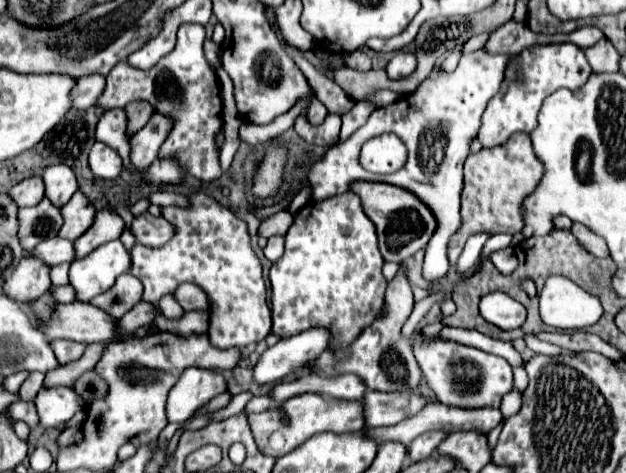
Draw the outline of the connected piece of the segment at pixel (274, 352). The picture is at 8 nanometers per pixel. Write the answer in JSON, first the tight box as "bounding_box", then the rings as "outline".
{"bounding_box":[252,328,330,386],"outline":[[[310,328],[296,336],[284,338],[260,354],[252,368],[252,380],[264,386],[282,380],[288,374],[300,372],[328,348],[328,342],[330,332],[324,328]]]}

